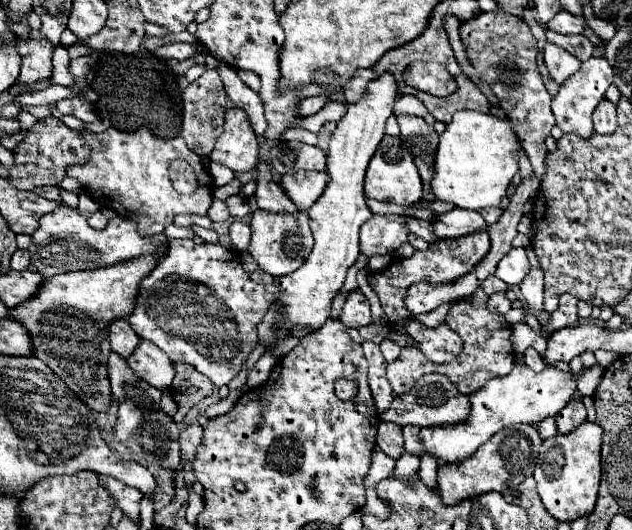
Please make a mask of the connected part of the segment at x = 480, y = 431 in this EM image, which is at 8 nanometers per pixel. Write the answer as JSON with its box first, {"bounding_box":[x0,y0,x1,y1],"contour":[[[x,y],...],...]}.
{"bounding_box":[404,365,576,465],"contour":[[[516,365],[508,375],[490,379],[482,389],[470,395],[470,415],[468,421],[454,425],[438,425],[438,427],[414,427],[406,425],[404,431],[404,449],[410,455],[422,457],[424,453],[432,455],[438,463],[458,465],[468,459],[484,441],[488,441],[494,433],[504,427],[530,423],[536,425],[544,417],[556,415],[566,407],[576,391],[576,383],[572,381],[570,371],[560,371],[556,367],[546,367],[542,373],[534,373],[528,365]]]}

